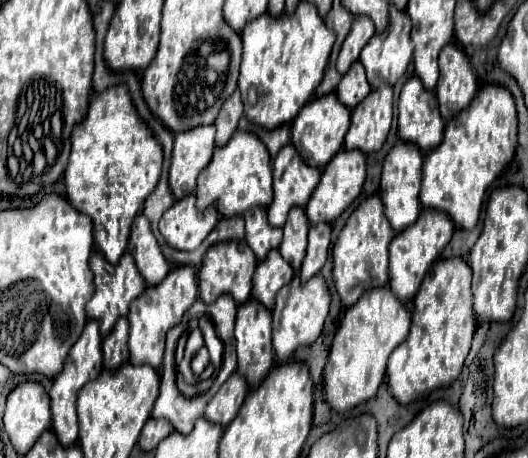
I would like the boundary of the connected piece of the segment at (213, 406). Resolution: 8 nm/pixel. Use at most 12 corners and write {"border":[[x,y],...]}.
{"border":[[233,374],[211,398],[205,418],[227,426],[249,386]]}

